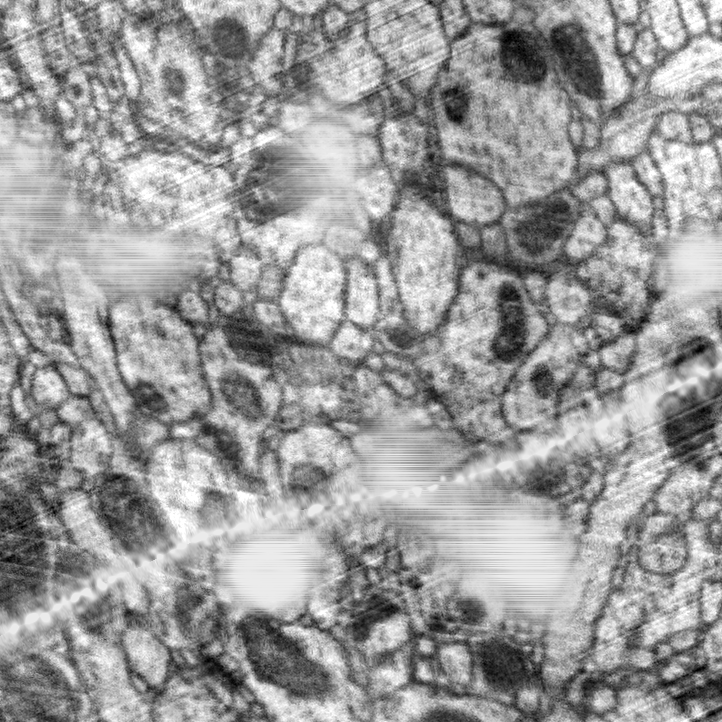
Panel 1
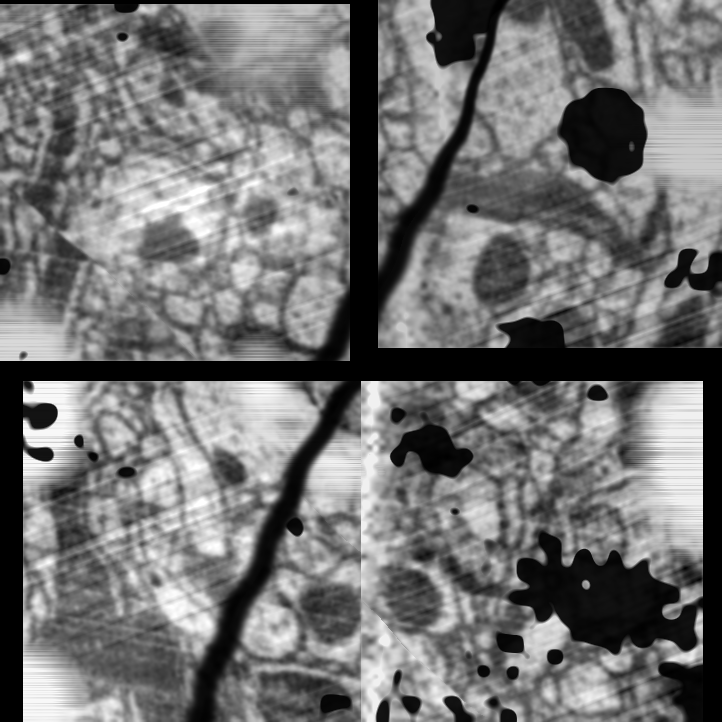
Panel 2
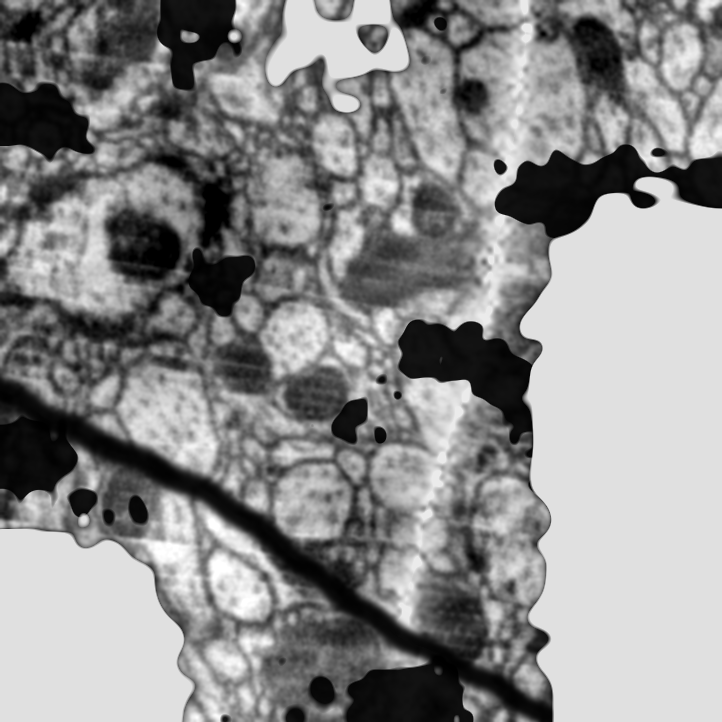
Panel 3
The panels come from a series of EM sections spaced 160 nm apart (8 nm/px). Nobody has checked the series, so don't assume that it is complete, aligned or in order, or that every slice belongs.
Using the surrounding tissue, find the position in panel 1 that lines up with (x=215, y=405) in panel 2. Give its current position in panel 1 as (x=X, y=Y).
(x=147, y=350)

